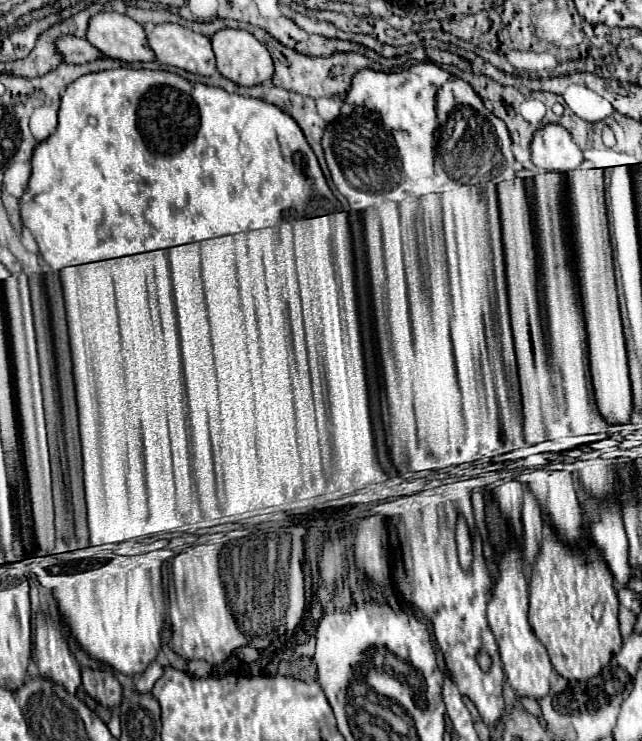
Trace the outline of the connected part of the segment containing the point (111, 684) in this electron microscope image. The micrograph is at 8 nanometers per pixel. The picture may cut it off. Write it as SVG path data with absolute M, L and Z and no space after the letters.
M83 669L83 689L97 699L101 705L109 705L111 709L121 703L121 685L113 673L101 669Z

